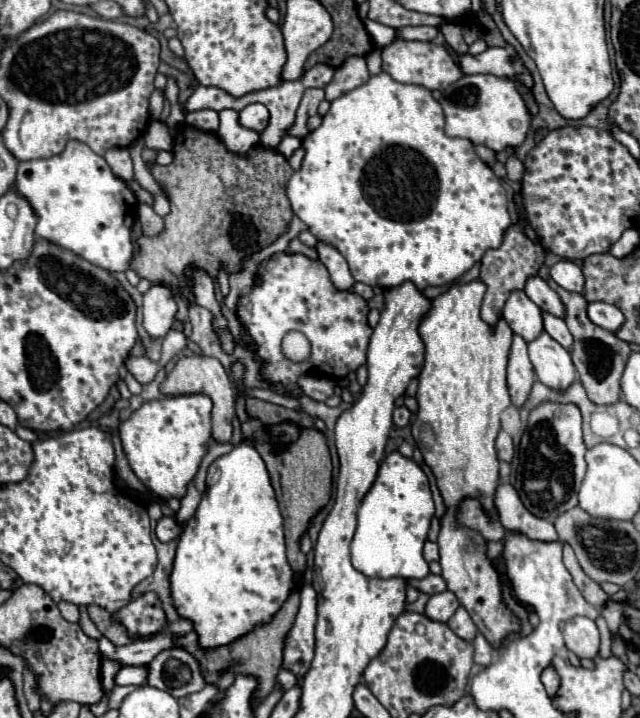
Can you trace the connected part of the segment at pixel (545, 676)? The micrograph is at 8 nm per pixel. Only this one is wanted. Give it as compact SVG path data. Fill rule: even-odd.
M547 666L547 670L543 670L541 682L545 684L545 690L547 690L549 698L555 698L555 690L559 690L559 674L555 674L553 666Z

